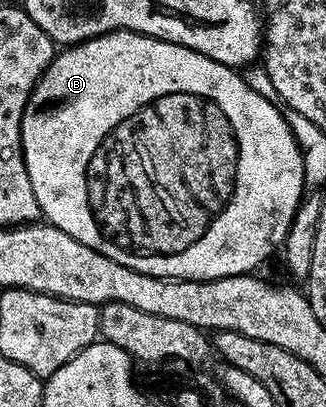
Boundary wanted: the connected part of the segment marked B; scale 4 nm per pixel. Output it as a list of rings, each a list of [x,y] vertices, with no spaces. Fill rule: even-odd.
[[[113,30],[110,34],[101,34],[76,46],[59,49],[50,61],[50,67],[42,73],[41,80],[34,85],[23,121],[34,126],[25,127],[22,131],[22,155],[31,177],[35,178],[36,204],[40,204],[42,209],[41,217],[68,232],[68,236],[80,240],[80,244],[88,244],[88,248],[116,260],[116,264],[124,264],[148,276],[191,278],[203,282],[257,271],[257,266],[273,250],[275,253],[281,247],[304,197],[304,160],[282,110],[260,96],[260,92],[252,92],[245,77],[235,67],[220,64],[192,48],[150,38],[146,34]]]

